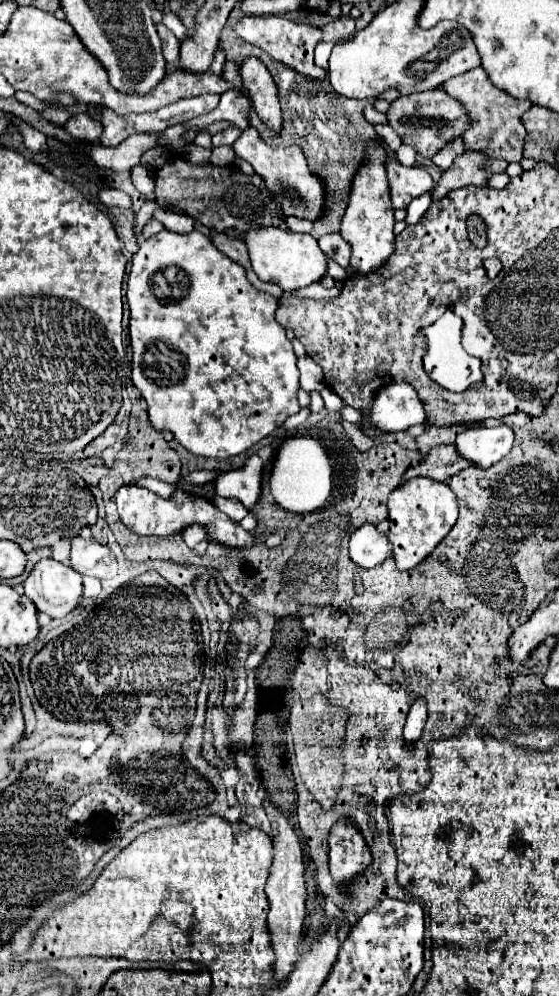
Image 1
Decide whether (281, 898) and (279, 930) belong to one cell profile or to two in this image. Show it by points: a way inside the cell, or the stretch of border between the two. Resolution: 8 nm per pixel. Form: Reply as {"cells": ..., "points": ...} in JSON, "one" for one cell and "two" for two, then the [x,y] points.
{"cells":"one","points":[[282,916]]}

